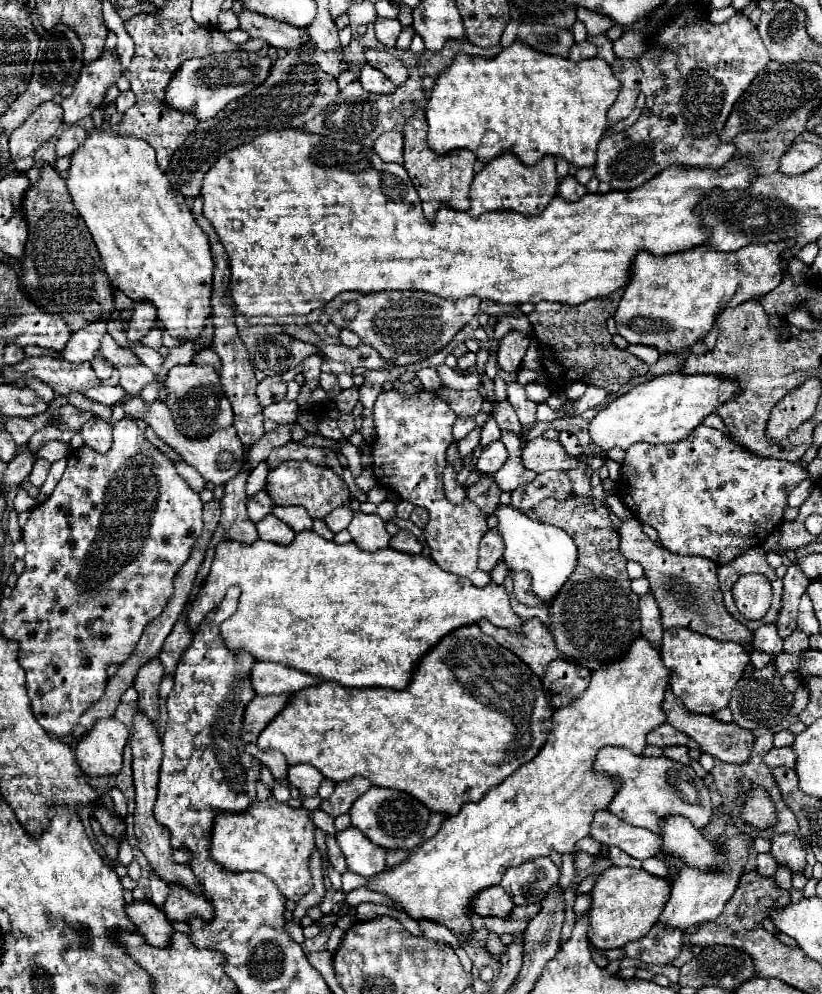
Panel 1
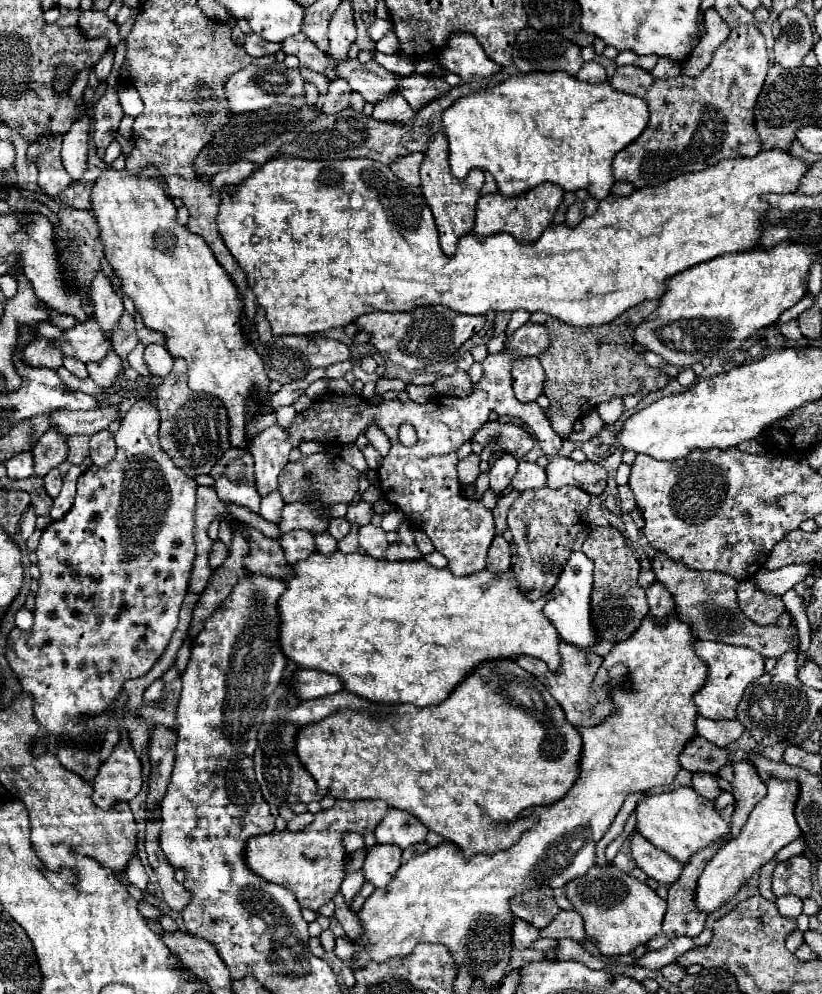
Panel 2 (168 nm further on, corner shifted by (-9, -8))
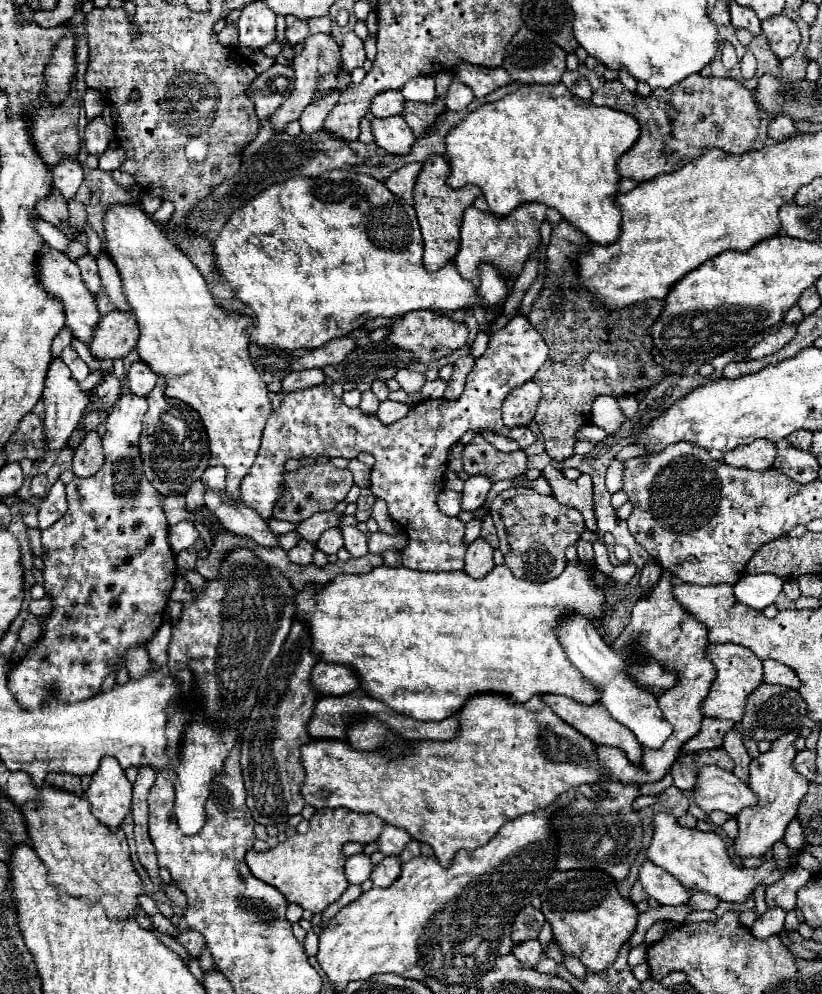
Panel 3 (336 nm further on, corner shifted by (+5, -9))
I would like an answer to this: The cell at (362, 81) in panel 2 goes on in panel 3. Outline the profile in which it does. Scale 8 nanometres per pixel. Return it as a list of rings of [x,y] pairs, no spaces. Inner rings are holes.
[[[390,90],[384,94],[378,94],[372,100],[370,112],[376,118],[388,118],[388,116],[402,116],[404,112],[404,96],[400,90]]]

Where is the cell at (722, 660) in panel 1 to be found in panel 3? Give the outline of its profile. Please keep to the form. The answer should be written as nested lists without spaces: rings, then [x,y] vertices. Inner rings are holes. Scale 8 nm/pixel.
[[[710,644],[708,658],[716,666],[718,676],[708,692],[708,698],[702,704],[702,712],[704,716],[710,716],[710,718],[720,718],[720,720],[726,718],[732,722],[740,722],[740,718],[744,716],[744,702],[748,694],[752,694],[752,690],[756,690],[756,686],[764,682],[762,660],[756,658],[752,650],[738,644]]]

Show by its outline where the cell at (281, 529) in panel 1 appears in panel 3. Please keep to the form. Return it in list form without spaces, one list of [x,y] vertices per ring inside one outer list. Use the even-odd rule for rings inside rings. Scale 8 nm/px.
[[[300,540],[298,546],[294,546],[292,550],[288,550],[288,558],[290,562],[294,564],[300,564],[300,566],[308,566],[312,564],[312,554],[316,550],[316,544],[314,542],[304,542]]]

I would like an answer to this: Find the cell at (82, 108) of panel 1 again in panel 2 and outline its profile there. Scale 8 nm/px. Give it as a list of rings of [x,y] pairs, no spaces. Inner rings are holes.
[[[86,113],[84,117],[80,117],[80,121],[74,121],[68,133],[64,133],[62,163],[74,181],[80,179],[86,169],[86,143],[90,127],[92,127],[92,117]]]

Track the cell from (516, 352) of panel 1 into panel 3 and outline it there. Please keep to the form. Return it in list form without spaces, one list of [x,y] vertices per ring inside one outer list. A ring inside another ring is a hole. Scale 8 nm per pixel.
[[[532,380],[522,384],[520,388],[512,390],[512,394],[508,394],[508,398],[504,400],[504,406],[502,406],[504,424],[508,428],[528,426],[534,420],[540,398],[542,398],[542,392],[536,386],[536,382],[532,382]]]

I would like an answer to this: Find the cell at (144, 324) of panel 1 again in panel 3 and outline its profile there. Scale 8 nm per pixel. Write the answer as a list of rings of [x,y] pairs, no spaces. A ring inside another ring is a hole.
[[[134,362],[128,370],[128,386],[138,396],[146,396],[154,388],[156,378],[158,376],[152,374],[152,370],[144,362]]]

